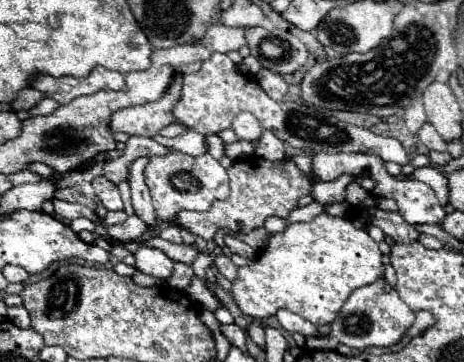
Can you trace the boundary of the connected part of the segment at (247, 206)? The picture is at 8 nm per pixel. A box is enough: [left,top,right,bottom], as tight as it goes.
[177,159,311,239]

